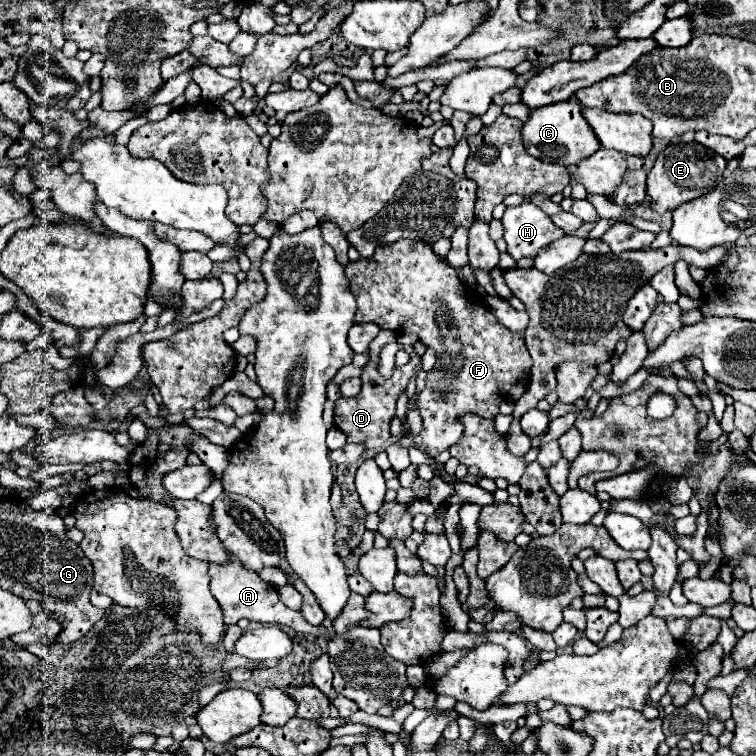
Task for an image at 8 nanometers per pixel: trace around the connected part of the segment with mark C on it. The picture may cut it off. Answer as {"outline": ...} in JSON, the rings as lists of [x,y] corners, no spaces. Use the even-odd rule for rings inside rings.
{"outline":[[[570,98],[566,102],[534,108],[530,114],[530,120],[522,128],[522,142],[524,142],[526,152],[542,162],[560,164],[566,168],[576,166],[586,156],[598,152],[602,146],[600,146],[594,130],[590,128],[590,124],[586,124],[586,120],[582,120],[580,110],[582,110],[582,106],[574,98]]]}

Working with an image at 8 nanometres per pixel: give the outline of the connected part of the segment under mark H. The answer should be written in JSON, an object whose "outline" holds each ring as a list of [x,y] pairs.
{"outline":[[[532,202],[508,206],[502,216],[502,224],[506,228],[504,240],[508,244],[508,254],[514,260],[524,256],[536,258],[542,248],[564,236],[564,232],[550,220],[550,216]]]}

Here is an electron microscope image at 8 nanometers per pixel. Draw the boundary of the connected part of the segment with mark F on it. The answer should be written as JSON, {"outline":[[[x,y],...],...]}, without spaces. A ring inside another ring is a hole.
{"outline":[[[398,240],[392,246],[382,246],[370,260],[358,260],[350,262],[346,266],[346,278],[350,280],[350,292],[354,294],[358,302],[358,310],[354,316],[354,322],[374,322],[380,328],[388,328],[394,332],[416,332],[418,338],[430,346],[436,352],[436,368],[428,372],[426,388],[418,394],[418,408],[424,420],[424,428],[420,436],[412,438],[410,432],[406,432],[400,442],[404,446],[416,444],[420,450],[430,452],[432,456],[438,456],[452,444],[456,444],[458,436],[462,434],[462,424],[458,424],[456,416],[462,412],[478,412],[480,416],[494,418],[498,414],[500,402],[508,396],[510,386],[524,374],[530,372],[532,360],[526,352],[524,334],[510,332],[504,324],[498,322],[498,318],[488,312],[488,306],[484,304],[484,298],[478,296],[472,288],[464,286],[456,274],[454,268],[448,268],[446,260],[438,258],[432,252],[432,246],[426,246],[422,242],[412,240]],[[444,340],[448,340],[448,348],[456,346],[456,352],[444,350]]]}

